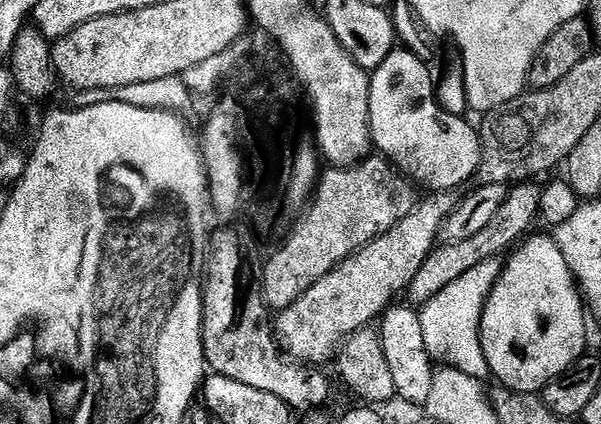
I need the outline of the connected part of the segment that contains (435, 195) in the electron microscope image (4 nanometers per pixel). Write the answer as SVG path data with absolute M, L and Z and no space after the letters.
M452 191L433 192L429 196L432 198L421 200L406 219L363 245L338 267L322 275L298 300L279 310L280 318L274 321L275 336L288 344L287 356L306 366L323 366L323 361L333 356L345 337L371 326L403 289L411 290L414 275L418 275L422 263L437 248L436 236L441 236L446 220L457 207L456 196Z

